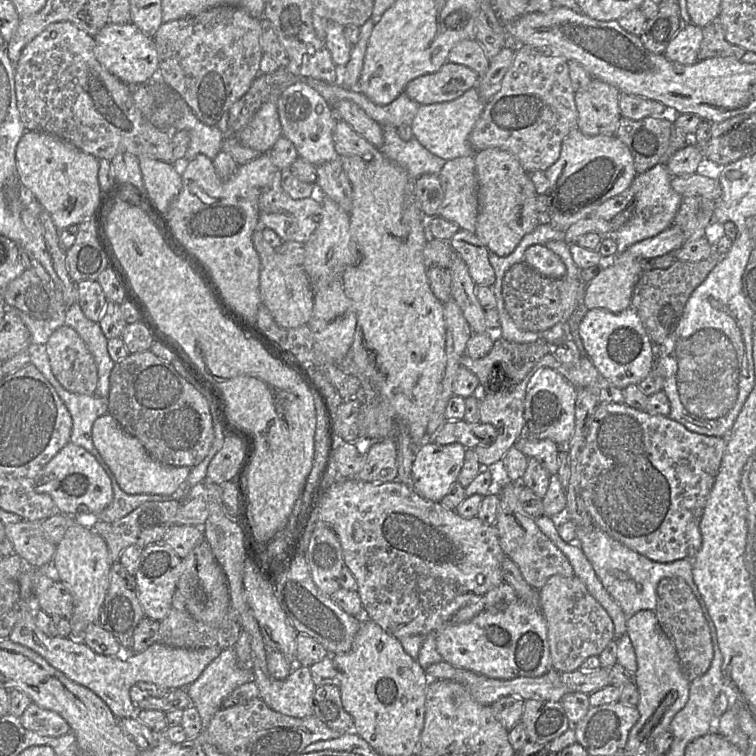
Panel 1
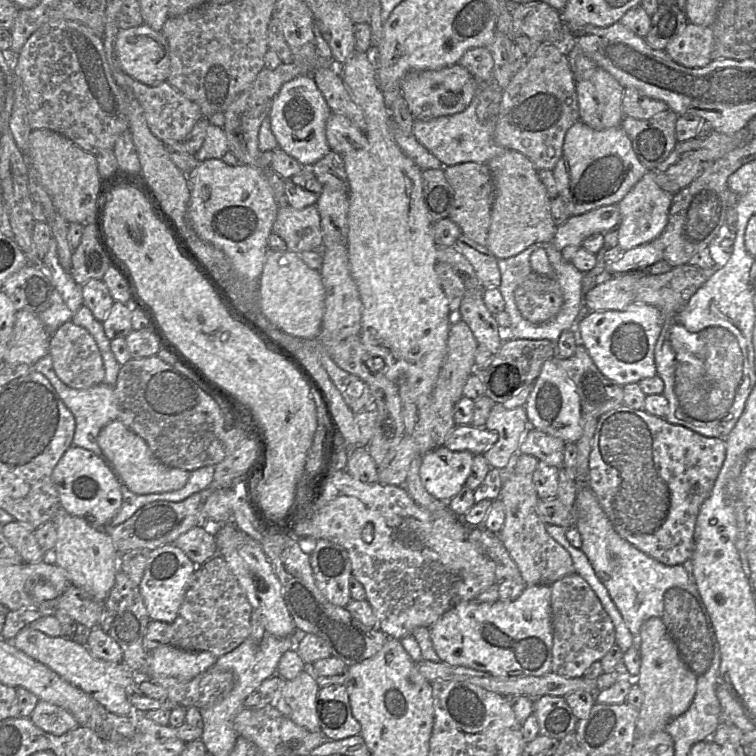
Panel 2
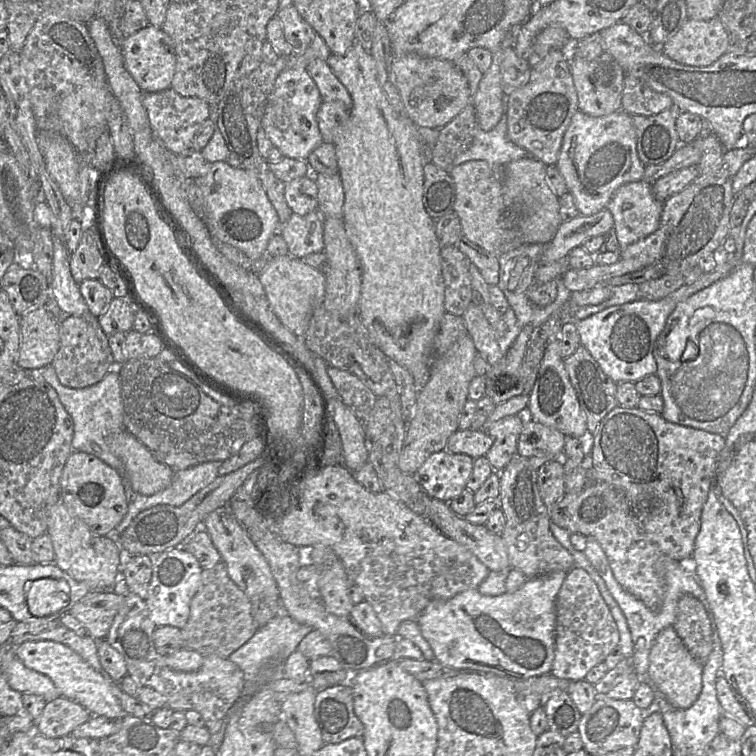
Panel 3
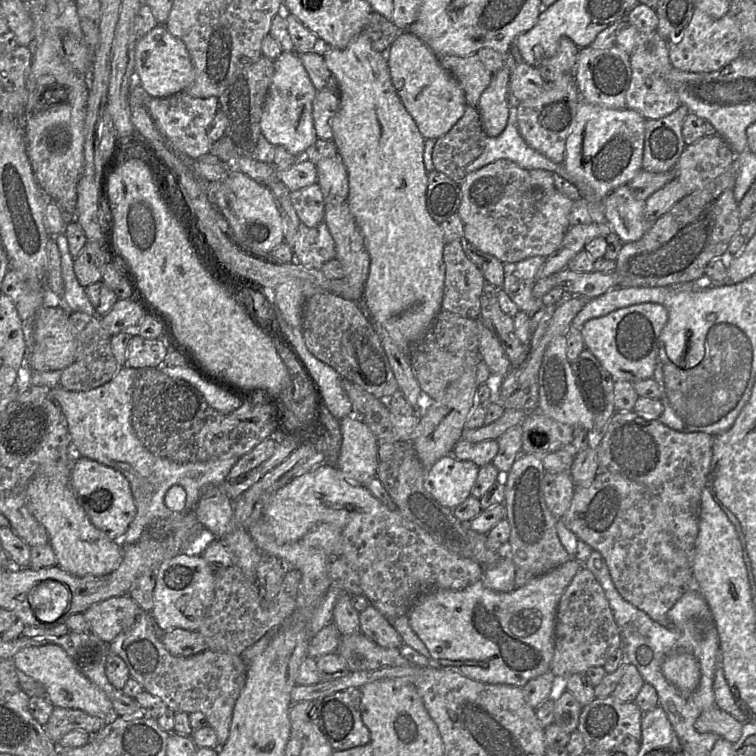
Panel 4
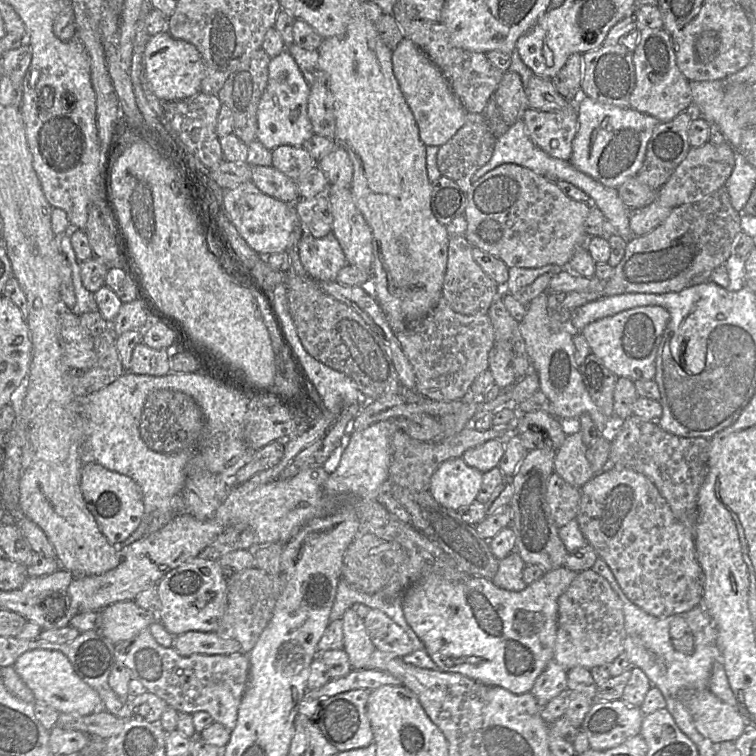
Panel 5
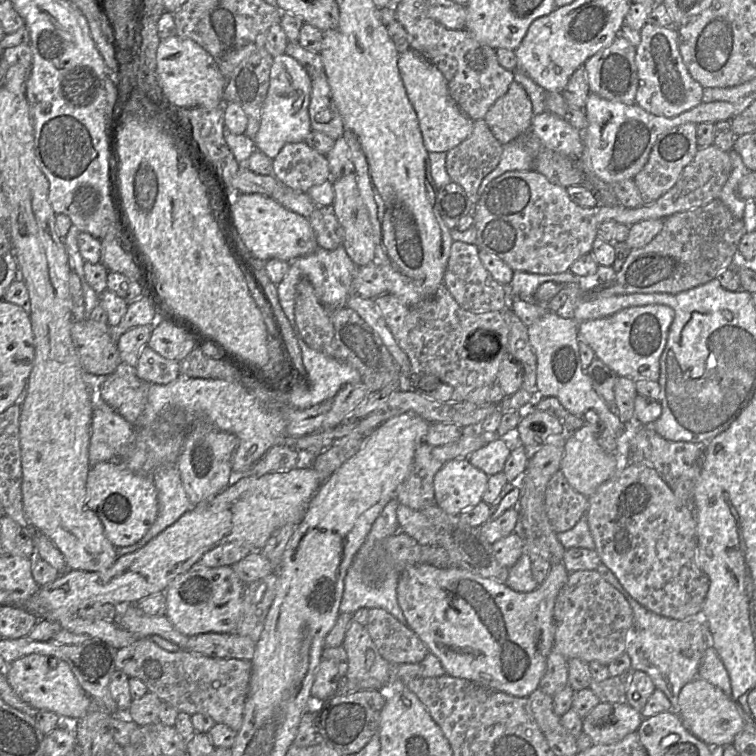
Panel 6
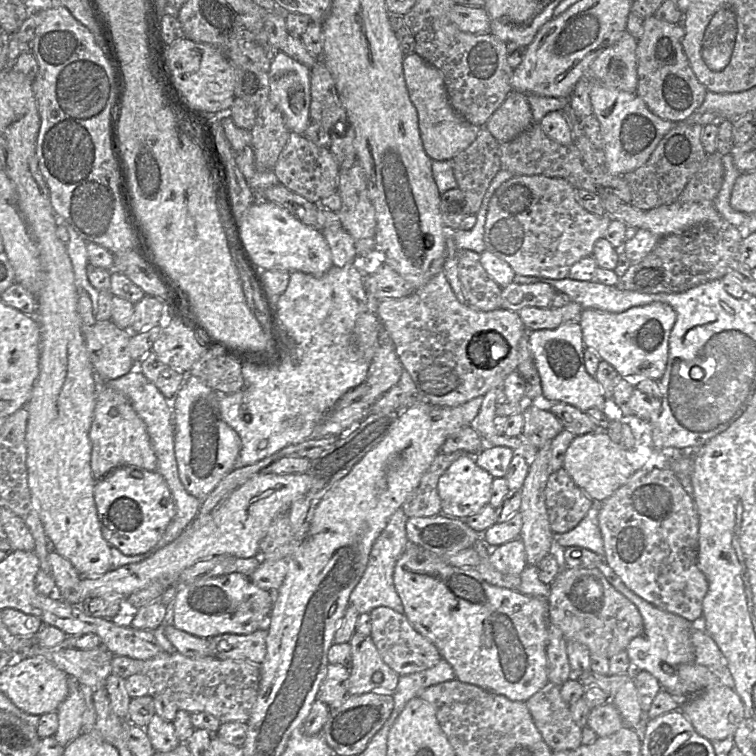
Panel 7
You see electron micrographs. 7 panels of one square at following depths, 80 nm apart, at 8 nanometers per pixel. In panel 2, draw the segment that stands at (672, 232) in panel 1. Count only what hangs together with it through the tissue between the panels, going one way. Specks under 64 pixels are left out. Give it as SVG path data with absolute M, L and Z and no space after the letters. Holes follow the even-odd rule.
M658 239L641 244L624 251L617 261L607 263L606 271L608 273L627 273L641 270L660 261L663 258L663 250L664 245Z

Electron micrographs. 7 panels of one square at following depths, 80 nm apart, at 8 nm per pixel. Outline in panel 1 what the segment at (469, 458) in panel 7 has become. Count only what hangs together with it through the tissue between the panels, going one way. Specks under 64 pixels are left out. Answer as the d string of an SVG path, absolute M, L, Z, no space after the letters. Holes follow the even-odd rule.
M424 441L412 464L413 489L420 496L440 502L457 482L466 448L459 443L439 445Z

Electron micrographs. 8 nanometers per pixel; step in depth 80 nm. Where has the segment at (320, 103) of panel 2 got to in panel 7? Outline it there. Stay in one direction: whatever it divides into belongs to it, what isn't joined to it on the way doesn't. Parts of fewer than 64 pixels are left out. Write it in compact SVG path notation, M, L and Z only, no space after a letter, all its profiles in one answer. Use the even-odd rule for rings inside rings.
M282 51L271 54L269 68L269 101L281 112L290 132L304 134L310 120L310 69Z

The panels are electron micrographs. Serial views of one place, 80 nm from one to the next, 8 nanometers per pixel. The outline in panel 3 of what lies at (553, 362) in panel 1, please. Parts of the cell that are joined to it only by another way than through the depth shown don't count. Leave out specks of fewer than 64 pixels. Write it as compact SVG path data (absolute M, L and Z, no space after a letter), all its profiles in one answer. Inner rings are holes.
M581 344L573 355L564 359L564 366L585 413L588 433L595 436L602 419L617 405L617 383L602 370L590 352Z

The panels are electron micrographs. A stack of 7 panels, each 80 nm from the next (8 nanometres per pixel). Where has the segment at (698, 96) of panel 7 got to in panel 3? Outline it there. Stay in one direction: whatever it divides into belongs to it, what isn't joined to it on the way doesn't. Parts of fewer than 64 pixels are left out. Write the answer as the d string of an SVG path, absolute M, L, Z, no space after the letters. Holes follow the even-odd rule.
M626 75L622 93L622 110L630 115L657 115L674 106L670 96L651 89L633 75Z

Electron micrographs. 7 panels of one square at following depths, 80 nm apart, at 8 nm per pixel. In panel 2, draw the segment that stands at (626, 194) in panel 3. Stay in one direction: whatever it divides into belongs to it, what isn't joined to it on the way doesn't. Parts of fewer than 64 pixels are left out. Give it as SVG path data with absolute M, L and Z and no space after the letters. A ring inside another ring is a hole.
M648 170L632 187L626 196L617 204L620 212L618 246L622 251L651 242L661 235L668 223L673 196L673 194L663 190L658 185L654 170Z

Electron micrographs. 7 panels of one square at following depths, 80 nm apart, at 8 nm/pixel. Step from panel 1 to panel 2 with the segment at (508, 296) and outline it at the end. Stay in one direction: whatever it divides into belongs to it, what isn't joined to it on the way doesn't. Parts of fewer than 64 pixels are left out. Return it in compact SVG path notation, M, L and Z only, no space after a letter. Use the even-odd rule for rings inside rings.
M531 272L517 286L514 298L521 316L533 324L553 319L563 305L563 293L555 279Z

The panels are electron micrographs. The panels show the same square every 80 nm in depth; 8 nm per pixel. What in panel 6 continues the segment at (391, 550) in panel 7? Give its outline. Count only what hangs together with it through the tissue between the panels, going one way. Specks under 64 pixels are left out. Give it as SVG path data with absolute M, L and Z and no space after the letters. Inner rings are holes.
M392 499L385 506L380 516L374 522L365 543L355 556L345 577L344 592L339 607L340 614L349 613L353 615L360 608L381 608L402 624L407 625L397 597L397 584L400 574L392 567L391 560L383 547L384 540L389 536L402 532L400 531L396 514L398 505L399 502L396 499ZM372 579L376 581L371 582Z

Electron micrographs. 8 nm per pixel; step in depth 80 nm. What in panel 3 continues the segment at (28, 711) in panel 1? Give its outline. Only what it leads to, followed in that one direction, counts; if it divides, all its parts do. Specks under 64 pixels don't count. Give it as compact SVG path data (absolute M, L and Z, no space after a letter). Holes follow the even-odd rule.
M58 697L48 701L42 714L35 719L35 729L47 738L58 738L71 735L71 732L91 718L88 710L80 704L65 697Z

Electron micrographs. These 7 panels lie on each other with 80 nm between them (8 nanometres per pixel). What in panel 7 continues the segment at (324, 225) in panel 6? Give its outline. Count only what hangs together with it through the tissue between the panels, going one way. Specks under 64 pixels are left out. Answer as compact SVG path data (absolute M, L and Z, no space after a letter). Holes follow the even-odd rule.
M331 225L322 229L334 266L344 267L347 264L359 263L355 242L341 225Z

